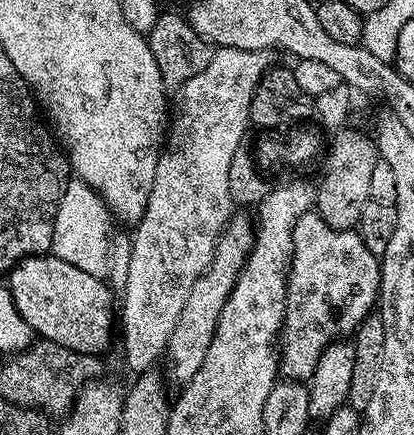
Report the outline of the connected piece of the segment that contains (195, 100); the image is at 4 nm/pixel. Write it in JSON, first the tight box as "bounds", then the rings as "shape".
{"bounds":[121,47,273,373],"shape":[[[219,47],[212,54],[209,65],[205,65],[205,69],[197,77],[189,77],[189,81],[185,81],[185,85],[177,88],[176,97],[173,99],[173,114],[169,119],[169,130],[165,136],[165,149],[159,152],[159,160],[157,161],[157,169],[153,173],[153,189],[149,193],[149,201],[145,213],[141,216],[138,223],[134,224],[133,238],[131,239],[131,256],[129,257],[129,265],[127,266],[127,280],[121,285],[123,291],[123,299],[121,295],[121,335],[123,331],[123,355],[127,358],[127,367],[134,373],[147,373],[152,370],[151,367],[158,359],[164,358],[167,350],[167,342],[173,333],[173,329],[177,325],[177,321],[181,317],[181,309],[185,309],[185,301],[189,301],[189,289],[193,289],[193,285],[197,285],[197,281],[207,271],[207,266],[213,261],[213,253],[215,252],[215,243],[219,240],[220,233],[225,230],[229,220],[233,215],[233,204],[229,197],[229,164],[233,161],[233,153],[237,153],[237,149],[244,146],[247,135],[247,127],[251,123],[251,102],[253,101],[253,93],[257,89],[257,85],[261,81],[261,77],[266,71],[271,70],[273,66],[273,57],[270,50],[266,51],[246,51],[239,48]]]}

